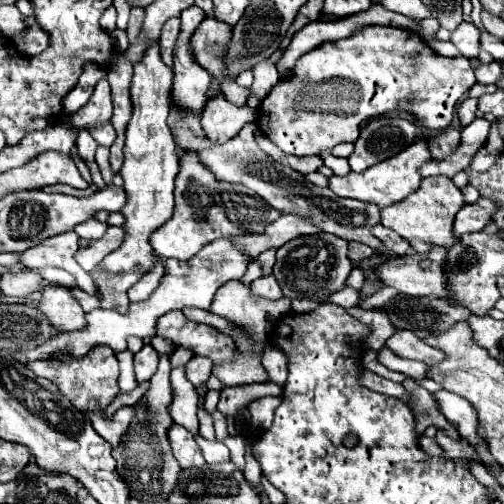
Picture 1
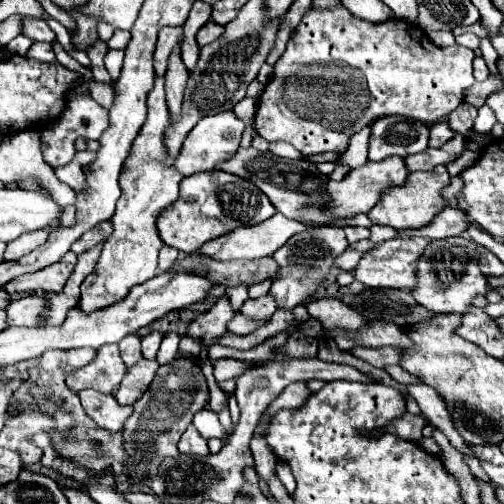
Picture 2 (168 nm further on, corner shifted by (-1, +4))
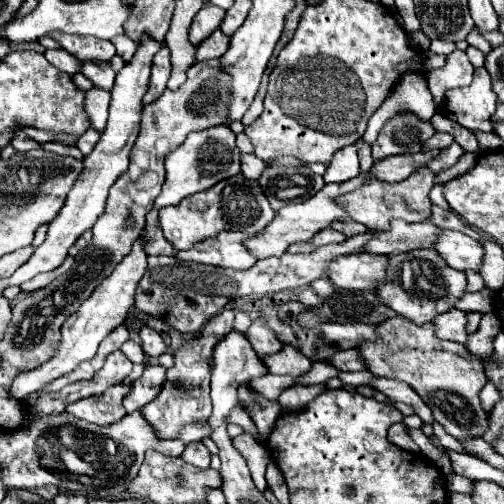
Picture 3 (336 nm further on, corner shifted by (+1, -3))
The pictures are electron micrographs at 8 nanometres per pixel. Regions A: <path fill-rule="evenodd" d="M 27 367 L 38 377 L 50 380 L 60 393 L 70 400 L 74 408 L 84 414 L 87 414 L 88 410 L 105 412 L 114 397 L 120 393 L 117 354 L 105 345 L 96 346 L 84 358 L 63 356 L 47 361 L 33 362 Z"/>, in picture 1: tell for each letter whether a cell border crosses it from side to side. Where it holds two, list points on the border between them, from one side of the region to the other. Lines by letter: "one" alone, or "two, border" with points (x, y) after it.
A: one

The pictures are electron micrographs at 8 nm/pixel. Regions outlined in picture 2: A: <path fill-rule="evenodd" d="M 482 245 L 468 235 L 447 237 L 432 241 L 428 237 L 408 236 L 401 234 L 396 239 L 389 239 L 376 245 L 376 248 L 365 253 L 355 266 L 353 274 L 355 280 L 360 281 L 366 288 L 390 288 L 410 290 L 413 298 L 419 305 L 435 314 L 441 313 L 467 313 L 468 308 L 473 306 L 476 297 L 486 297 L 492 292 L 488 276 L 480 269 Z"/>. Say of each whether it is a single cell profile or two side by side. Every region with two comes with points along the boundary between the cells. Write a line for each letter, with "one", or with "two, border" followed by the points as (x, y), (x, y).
A: two, border (432, 241), (424, 249), (416, 263), (417, 282), (410, 290)

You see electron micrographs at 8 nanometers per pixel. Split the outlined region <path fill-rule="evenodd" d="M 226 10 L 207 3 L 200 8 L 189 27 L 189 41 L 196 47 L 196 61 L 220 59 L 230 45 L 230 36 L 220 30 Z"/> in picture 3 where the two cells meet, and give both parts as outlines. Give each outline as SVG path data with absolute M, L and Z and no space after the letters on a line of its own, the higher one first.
M211 3L203 5L189 27L188 36L191 44L194 44L195 47L199 46L213 31L220 29L225 16L226 10L223 8Z
M217 29L196 47L196 61L220 59L227 52L229 45L230 36L226 36L220 29Z

